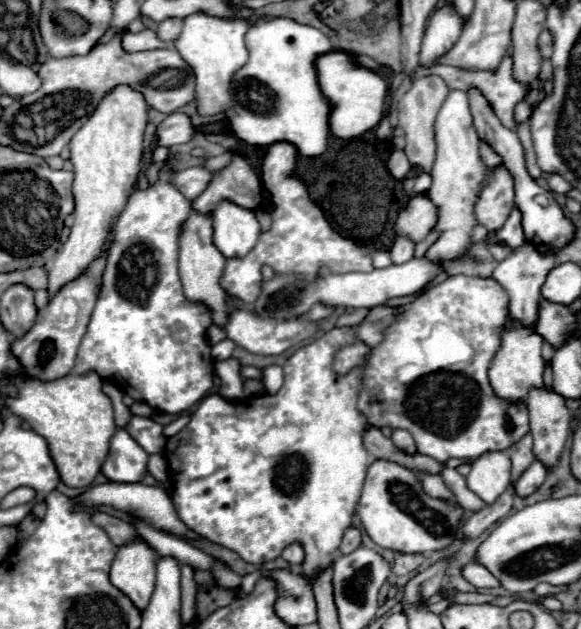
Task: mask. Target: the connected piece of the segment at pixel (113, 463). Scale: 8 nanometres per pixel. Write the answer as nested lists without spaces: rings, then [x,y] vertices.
[[[116,429],[110,439],[110,453],[102,465],[102,473],[110,481],[136,483],[146,473],[148,453],[130,437],[126,429]]]

